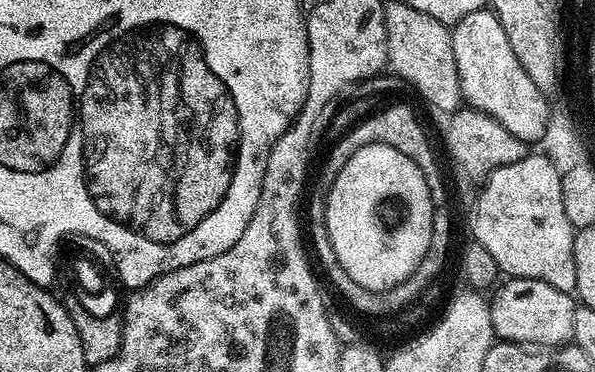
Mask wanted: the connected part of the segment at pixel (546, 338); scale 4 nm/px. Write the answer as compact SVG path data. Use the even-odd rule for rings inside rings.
M514 277L505 282L505 285L501 284L492 294L497 293L490 297L489 311L493 334L500 341L512 341L514 347L518 347L522 353L547 355L565 352L572 343L570 311L574 307L573 302L554 287L538 283L538 279Z

